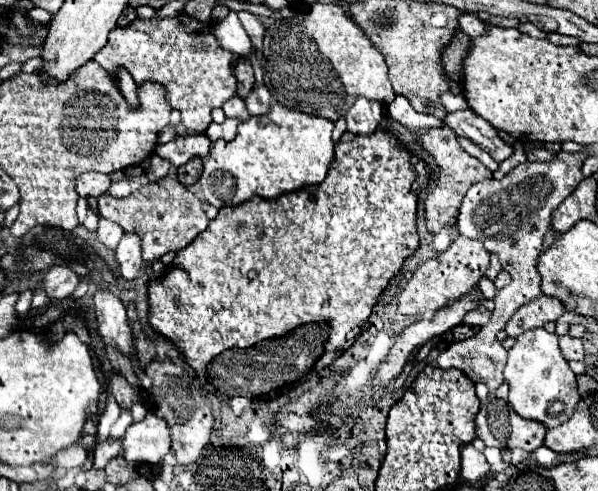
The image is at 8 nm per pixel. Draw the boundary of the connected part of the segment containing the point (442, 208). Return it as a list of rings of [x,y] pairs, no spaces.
[[[430,128],[422,134],[420,144],[436,158],[436,164],[440,166],[440,176],[438,176],[438,184],[434,190],[428,192],[426,196],[426,222],[428,222],[428,230],[432,234],[440,232],[448,222],[456,222],[458,216],[458,208],[462,202],[462,196],[466,194],[466,190],[476,184],[482,182],[486,178],[492,178],[492,172],[476,158],[472,158],[470,154],[464,152],[464,148],[458,144],[456,134],[450,132],[450,128]]]

